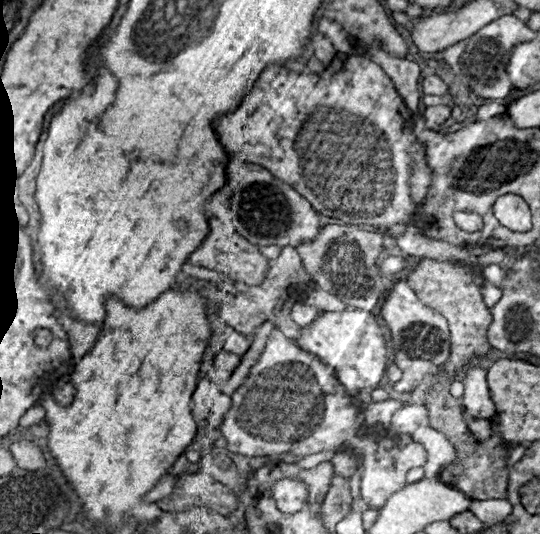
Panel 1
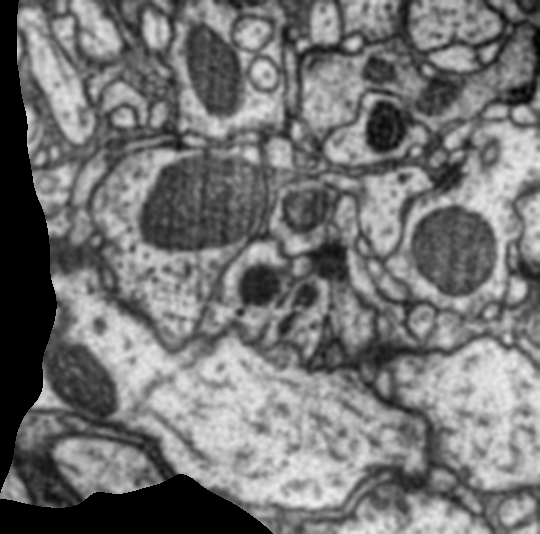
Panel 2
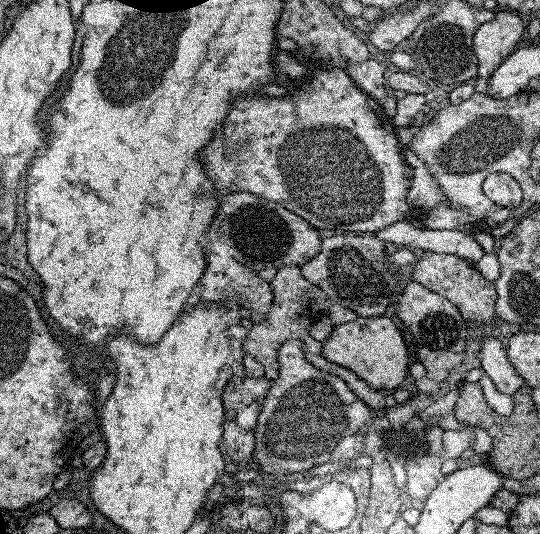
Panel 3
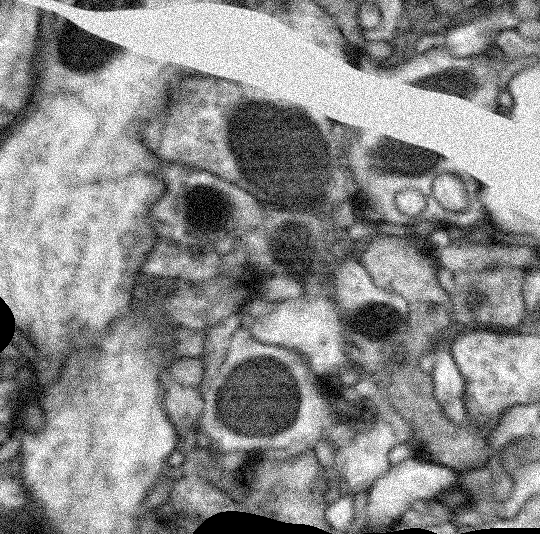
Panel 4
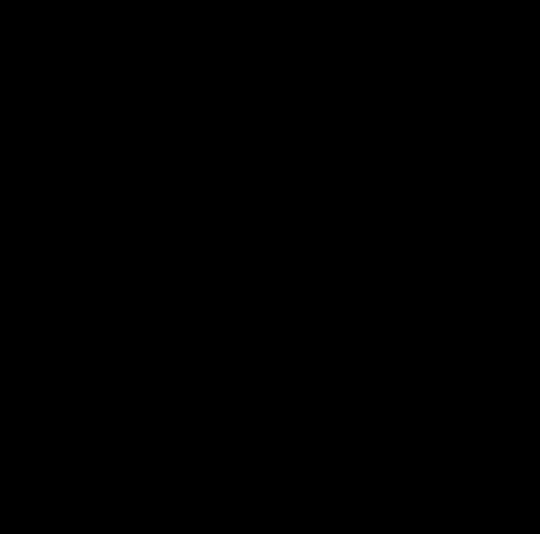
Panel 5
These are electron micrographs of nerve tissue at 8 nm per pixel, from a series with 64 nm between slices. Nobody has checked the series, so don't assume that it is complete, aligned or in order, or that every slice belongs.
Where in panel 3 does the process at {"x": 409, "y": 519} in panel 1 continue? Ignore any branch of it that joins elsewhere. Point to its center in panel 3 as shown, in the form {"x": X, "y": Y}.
{"x": 455, "y": 501}

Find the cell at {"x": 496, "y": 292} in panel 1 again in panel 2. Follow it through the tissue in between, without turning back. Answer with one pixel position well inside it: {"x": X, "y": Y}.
{"x": 352, "y": 44}

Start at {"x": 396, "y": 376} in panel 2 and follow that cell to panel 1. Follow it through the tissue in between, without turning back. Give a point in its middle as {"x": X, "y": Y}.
{"x": 131, "y": 413}

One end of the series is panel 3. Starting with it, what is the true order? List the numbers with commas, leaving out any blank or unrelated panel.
3, 1, 4, 2

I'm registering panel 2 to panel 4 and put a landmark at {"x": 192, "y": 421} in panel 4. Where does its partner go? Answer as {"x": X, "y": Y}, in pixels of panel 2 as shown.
{"x": 471, "y": 320}

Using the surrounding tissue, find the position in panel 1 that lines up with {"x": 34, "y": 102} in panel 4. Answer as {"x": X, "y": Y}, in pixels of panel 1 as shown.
{"x": 102, "y": 84}

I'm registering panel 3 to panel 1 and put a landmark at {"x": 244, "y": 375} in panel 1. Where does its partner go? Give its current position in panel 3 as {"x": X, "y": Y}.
{"x": 266, "y": 397}

